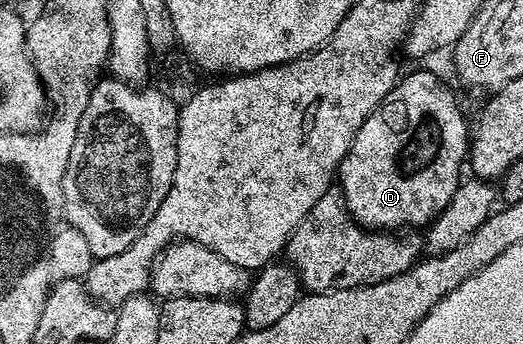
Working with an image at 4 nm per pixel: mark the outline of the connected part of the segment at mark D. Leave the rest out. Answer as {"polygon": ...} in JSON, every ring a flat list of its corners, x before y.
{"polygon":[[411,73,408,77,406,74,400,76,399,80,395,82,394,87,389,91,389,95,385,95,385,99,380,105,367,116,365,123,361,123,361,127,355,133,353,140,351,140,351,146,345,155,345,159,339,164,337,185,340,185,338,188,341,190,343,204,347,206,348,215,358,225,363,226,364,229,372,231,399,231,404,227,426,227,435,220,435,216,438,213,445,211,449,199,453,199,453,191,457,191,461,180,459,172,465,169,465,162,468,160,468,157,469,121,467,125,462,111,459,110,458,103,455,102,454,95,431,73]]}

